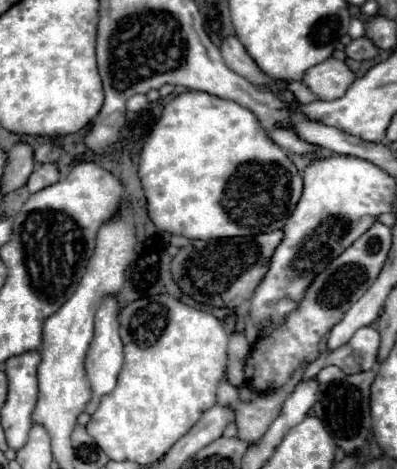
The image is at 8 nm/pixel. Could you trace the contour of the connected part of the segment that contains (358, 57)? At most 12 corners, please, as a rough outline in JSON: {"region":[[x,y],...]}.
{"region":[[353,39],[345,47],[347,57],[369,61],[377,47],[369,39]]}

